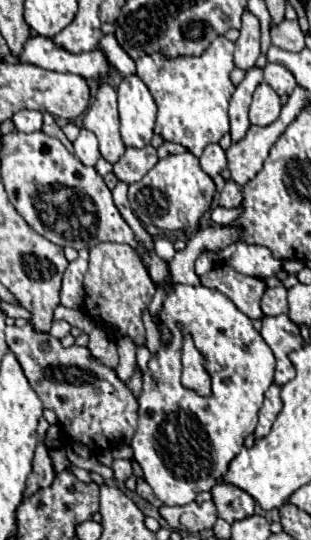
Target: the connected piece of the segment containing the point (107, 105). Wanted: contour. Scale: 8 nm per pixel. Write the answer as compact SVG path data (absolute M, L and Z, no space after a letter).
M102 82L96 90L94 102L90 104L84 116L84 128L96 134L100 142L100 154L110 164L114 164L122 152L126 150L120 138L120 120L118 120L118 104L116 104L116 90Z

